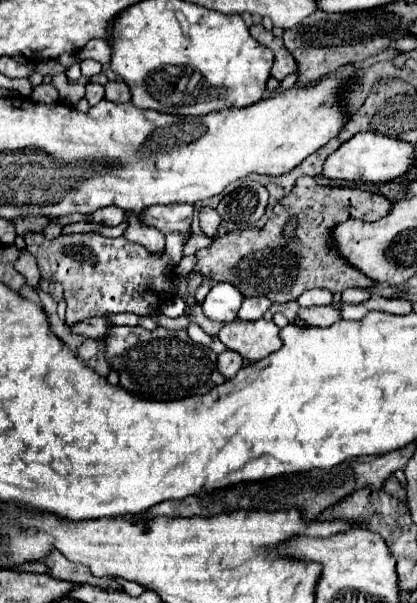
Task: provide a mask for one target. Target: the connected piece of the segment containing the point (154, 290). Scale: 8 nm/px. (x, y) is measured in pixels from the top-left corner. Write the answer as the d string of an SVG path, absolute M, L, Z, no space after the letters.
M86 232L38 240L36 234L28 234L26 248L34 254L40 276L56 280L64 286L64 296L68 300L68 326L74 326L90 316L108 316L120 312L152 316L156 308L174 300L176 278L172 274L170 256L166 252L152 254L142 244L130 242L124 236L108 238L98 232Z

